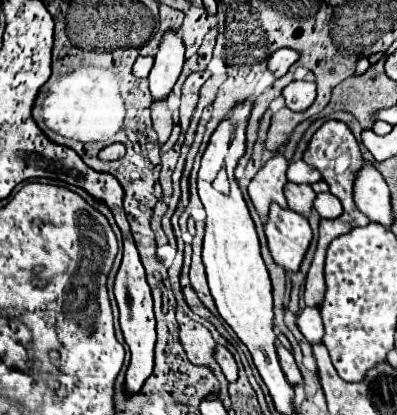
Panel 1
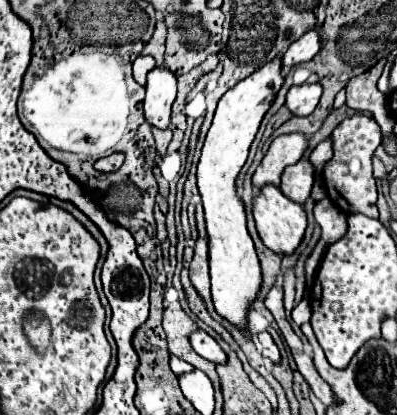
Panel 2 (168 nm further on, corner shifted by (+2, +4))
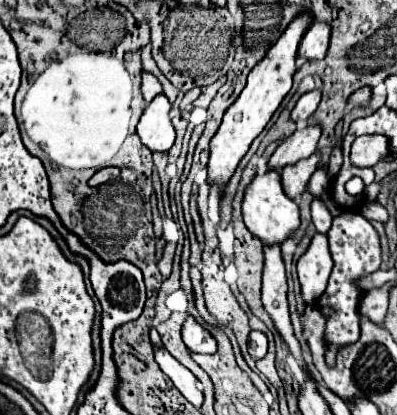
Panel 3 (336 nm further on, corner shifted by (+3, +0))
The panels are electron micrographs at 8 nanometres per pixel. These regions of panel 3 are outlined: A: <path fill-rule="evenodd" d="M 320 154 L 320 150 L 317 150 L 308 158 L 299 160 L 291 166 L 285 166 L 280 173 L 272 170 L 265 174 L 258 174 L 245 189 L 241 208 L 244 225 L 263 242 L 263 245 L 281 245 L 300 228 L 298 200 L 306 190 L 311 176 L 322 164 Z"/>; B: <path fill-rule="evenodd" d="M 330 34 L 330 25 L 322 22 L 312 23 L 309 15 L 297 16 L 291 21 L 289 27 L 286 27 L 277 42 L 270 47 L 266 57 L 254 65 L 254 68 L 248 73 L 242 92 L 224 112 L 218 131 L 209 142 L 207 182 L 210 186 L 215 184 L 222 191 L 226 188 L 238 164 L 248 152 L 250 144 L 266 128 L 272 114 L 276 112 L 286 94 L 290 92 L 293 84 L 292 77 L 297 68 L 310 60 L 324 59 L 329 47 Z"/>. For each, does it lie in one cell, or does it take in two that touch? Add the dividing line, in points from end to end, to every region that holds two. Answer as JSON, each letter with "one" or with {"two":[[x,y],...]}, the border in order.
{"A":{"two":[[279,173],[284,192],[292,199],[297,200]]},"B":{"two":[[311,22],[301,37],[296,50],[294,62],[297,67]]}}

